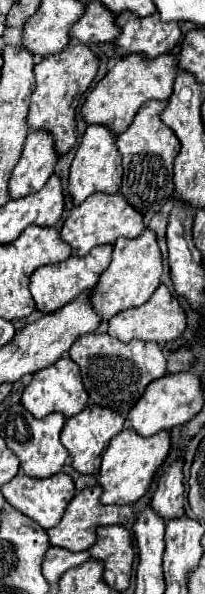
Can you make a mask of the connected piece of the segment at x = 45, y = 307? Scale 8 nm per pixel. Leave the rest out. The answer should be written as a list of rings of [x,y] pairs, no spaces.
[[[98,246],[94,250],[90,250],[86,256],[78,258],[78,256],[70,256],[64,262],[58,264],[48,264],[38,268],[32,276],[30,276],[30,294],[36,302],[36,308],[44,314],[58,310],[58,306],[64,306],[68,302],[72,302],[80,292],[84,292],[86,288],[94,288],[98,284],[100,274],[108,268],[112,260],[112,246]]]

